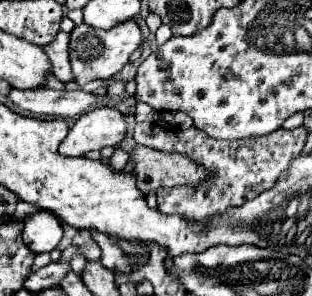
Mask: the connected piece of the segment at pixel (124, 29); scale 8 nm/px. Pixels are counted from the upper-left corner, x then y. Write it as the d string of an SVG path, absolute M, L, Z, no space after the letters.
M135 20L117 24L111 30L99 30L87 24L75 26L75 30L71 32L71 44L69 44L69 56L71 56L71 66L75 72L75 82L83 86L91 80L111 78L127 64L131 52L137 50L139 44L141 44L141 30Z

